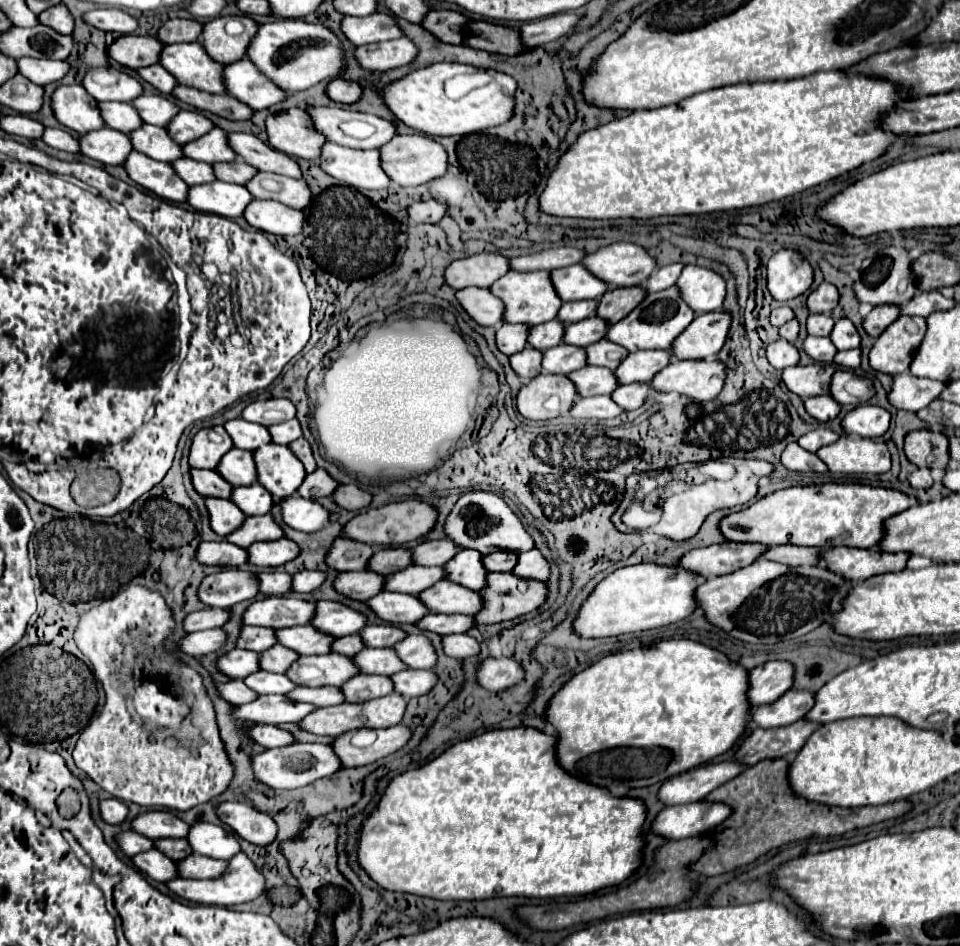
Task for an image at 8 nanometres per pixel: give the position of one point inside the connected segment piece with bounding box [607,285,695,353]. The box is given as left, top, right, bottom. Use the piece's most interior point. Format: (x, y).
(656, 322)

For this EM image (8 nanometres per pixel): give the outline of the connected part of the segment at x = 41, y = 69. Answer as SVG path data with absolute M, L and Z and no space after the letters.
M23 57L17 61L17 65L19 65L19 73L37 85L49 85L53 81L61 81L69 73L69 63L55 59Z

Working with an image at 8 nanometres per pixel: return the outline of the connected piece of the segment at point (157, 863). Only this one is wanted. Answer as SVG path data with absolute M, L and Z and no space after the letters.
M157 849L145 851L141 855L135 855L133 863L135 863L135 867L141 873L145 873L151 879L161 881L161 883L169 883L169 881L173 881L173 879L179 877L177 863L173 863L169 857L161 855L161 851L157 851Z

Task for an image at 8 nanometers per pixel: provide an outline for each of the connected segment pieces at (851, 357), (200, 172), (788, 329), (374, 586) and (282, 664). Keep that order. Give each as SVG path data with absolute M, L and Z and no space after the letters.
M849 349L849 351L839 351L833 359L835 365L839 367L847 367L847 369L857 369L861 363L861 349Z
M187 157L173 161L173 169L189 185L205 185L205 183L213 183L217 179L213 175L213 165L201 163L195 159L187 159Z
M791 319L787 321L783 327L779 327L779 335L791 343L795 343L797 335L799 335L799 321L797 319Z
M349 571L349 573L339 573L335 581L335 589L351 599L357 601L367 601L371 595L381 593L381 583L385 583L385 575L377 575L375 571Z
M275 645L269 651L261 653L261 669L271 673L285 673L297 659L299 659L297 653L289 651L287 647Z

